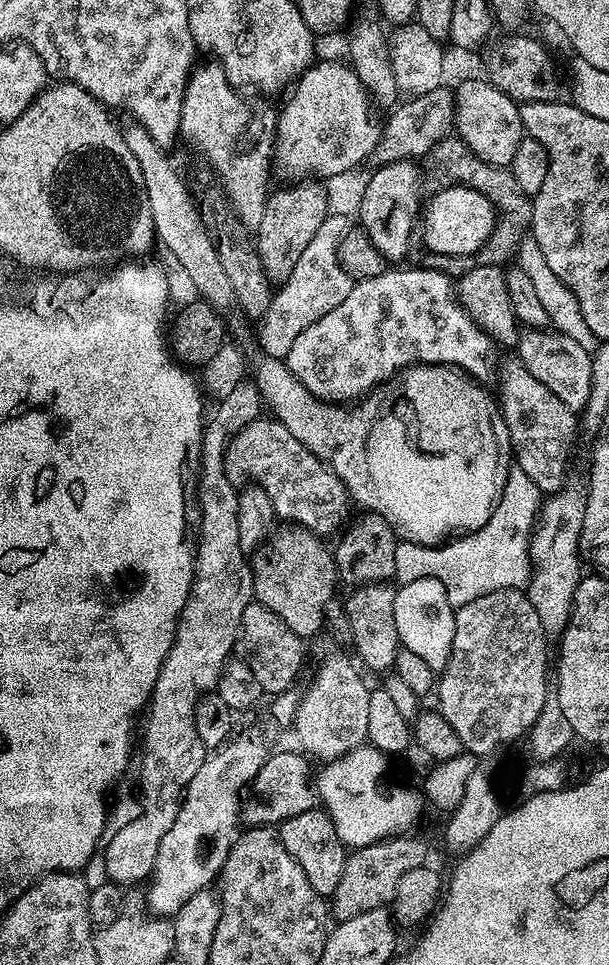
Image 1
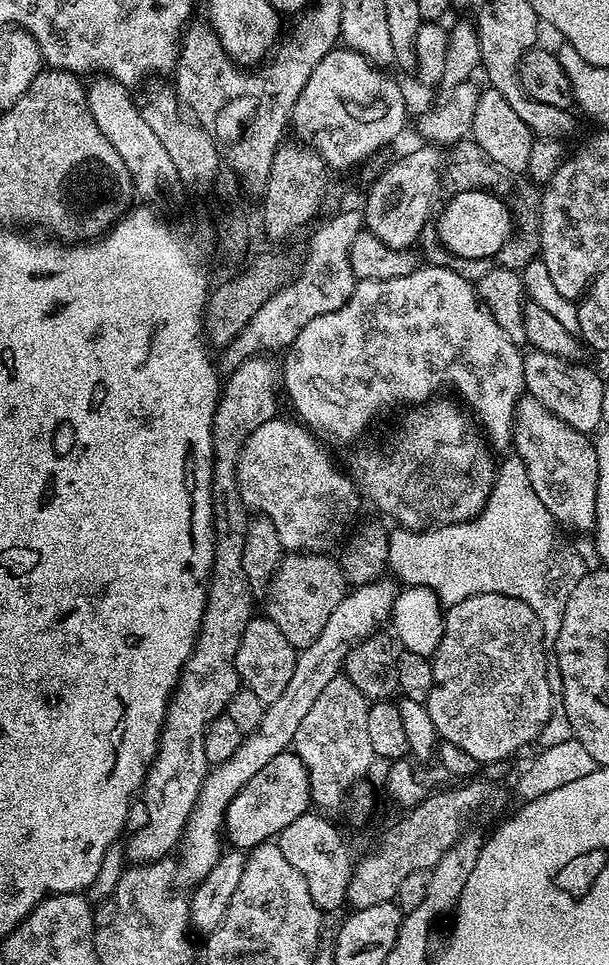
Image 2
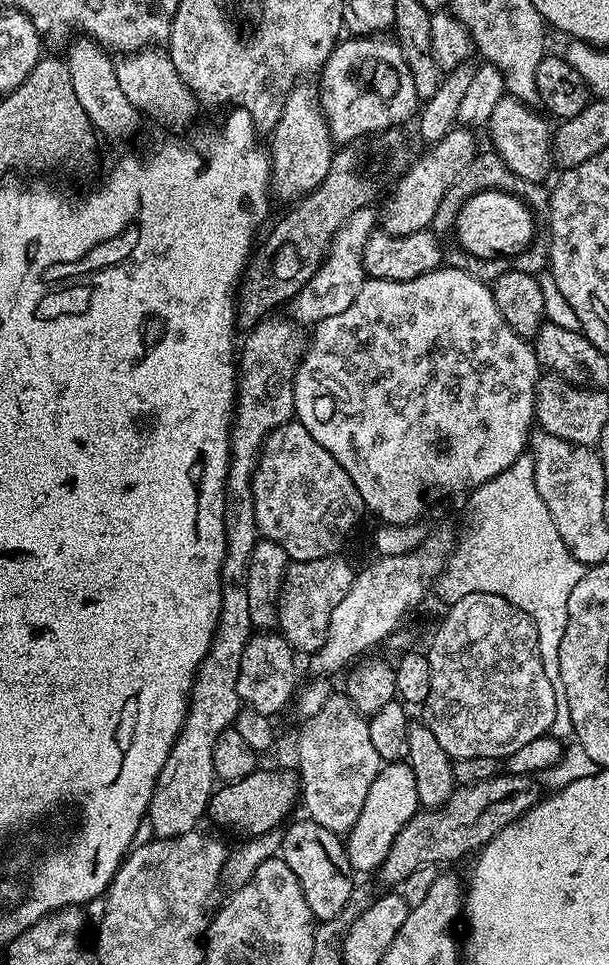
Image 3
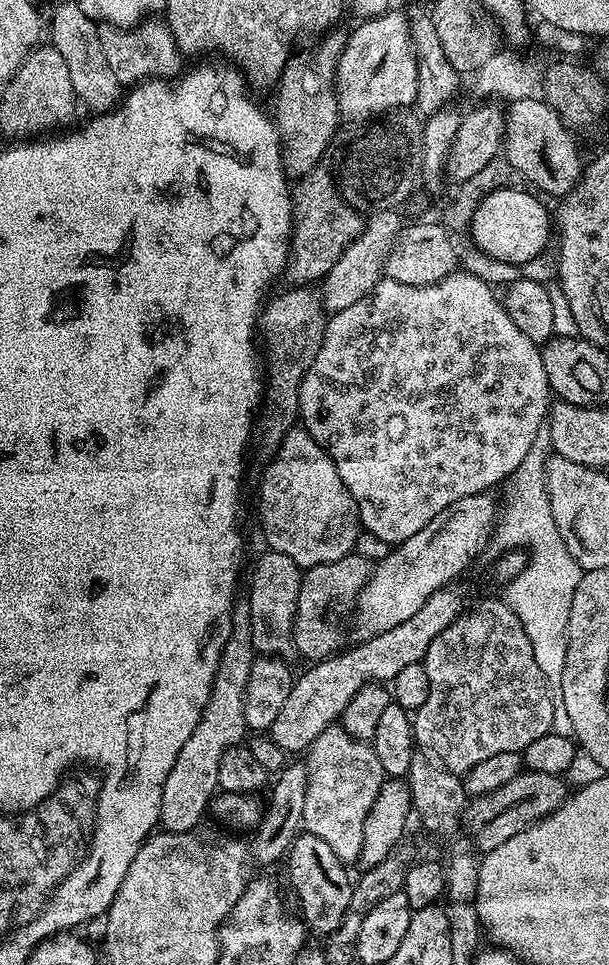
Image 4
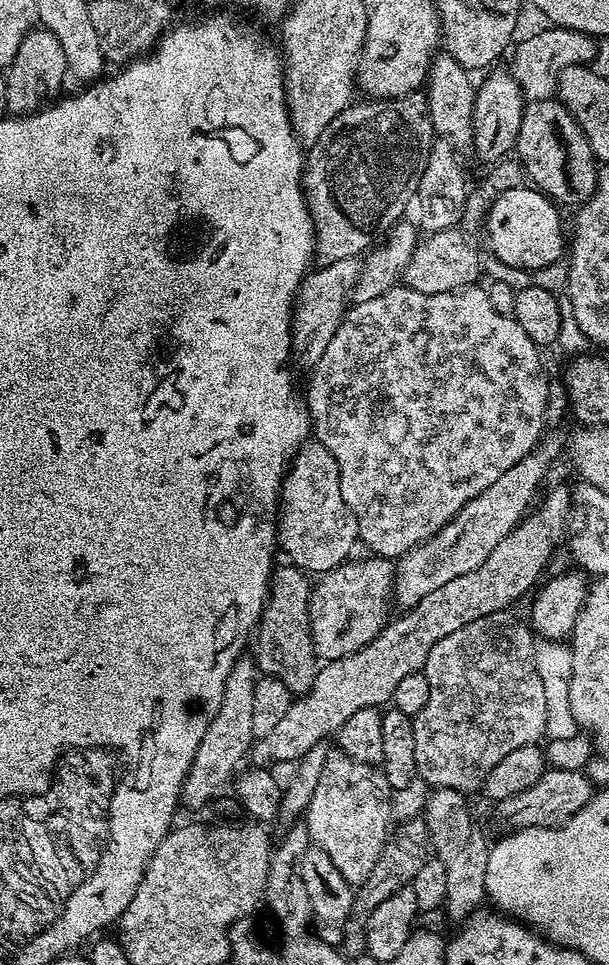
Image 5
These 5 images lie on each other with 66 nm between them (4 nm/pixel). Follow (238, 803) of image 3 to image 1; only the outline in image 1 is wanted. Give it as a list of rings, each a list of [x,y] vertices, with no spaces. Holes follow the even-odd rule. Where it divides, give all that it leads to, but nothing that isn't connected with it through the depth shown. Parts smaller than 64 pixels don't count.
[[[273,751],[250,785],[252,796],[241,803],[241,821],[249,827],[278,826],[286,818],[305,813],[317,805],[309,759],[299,751]]]

